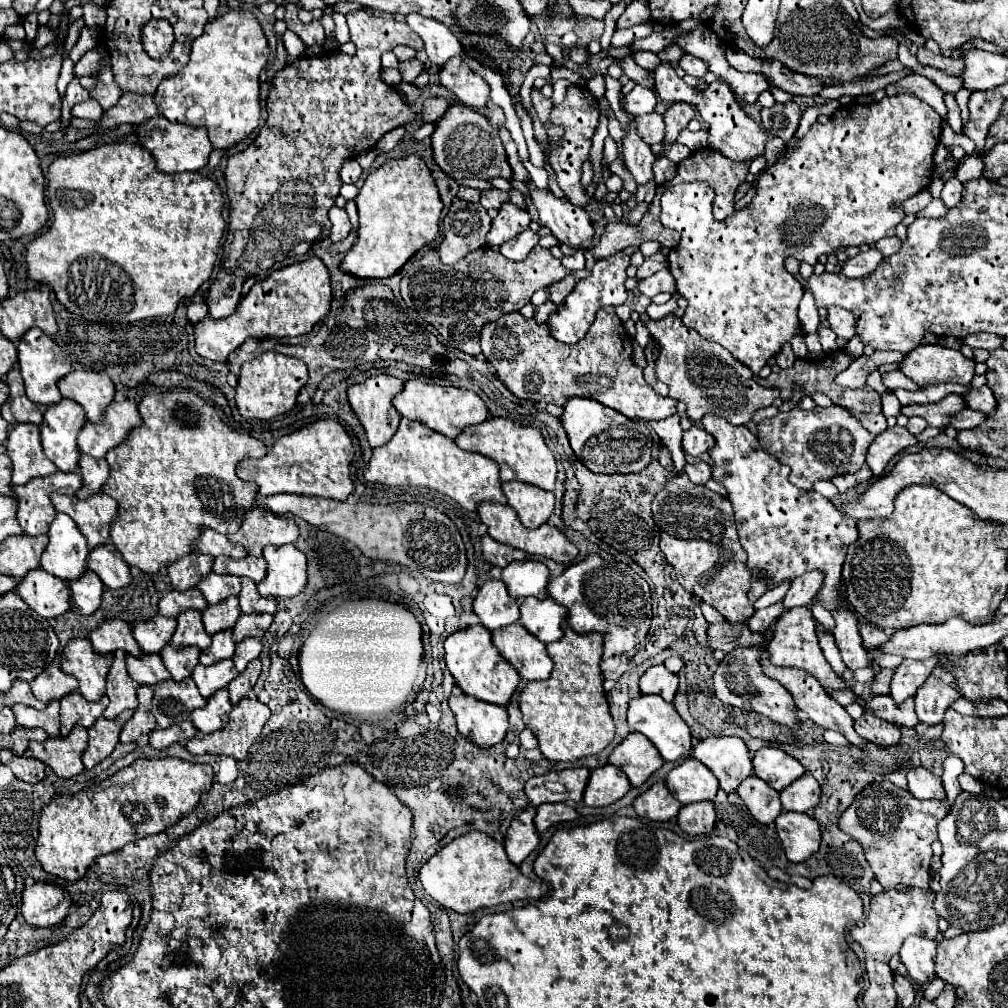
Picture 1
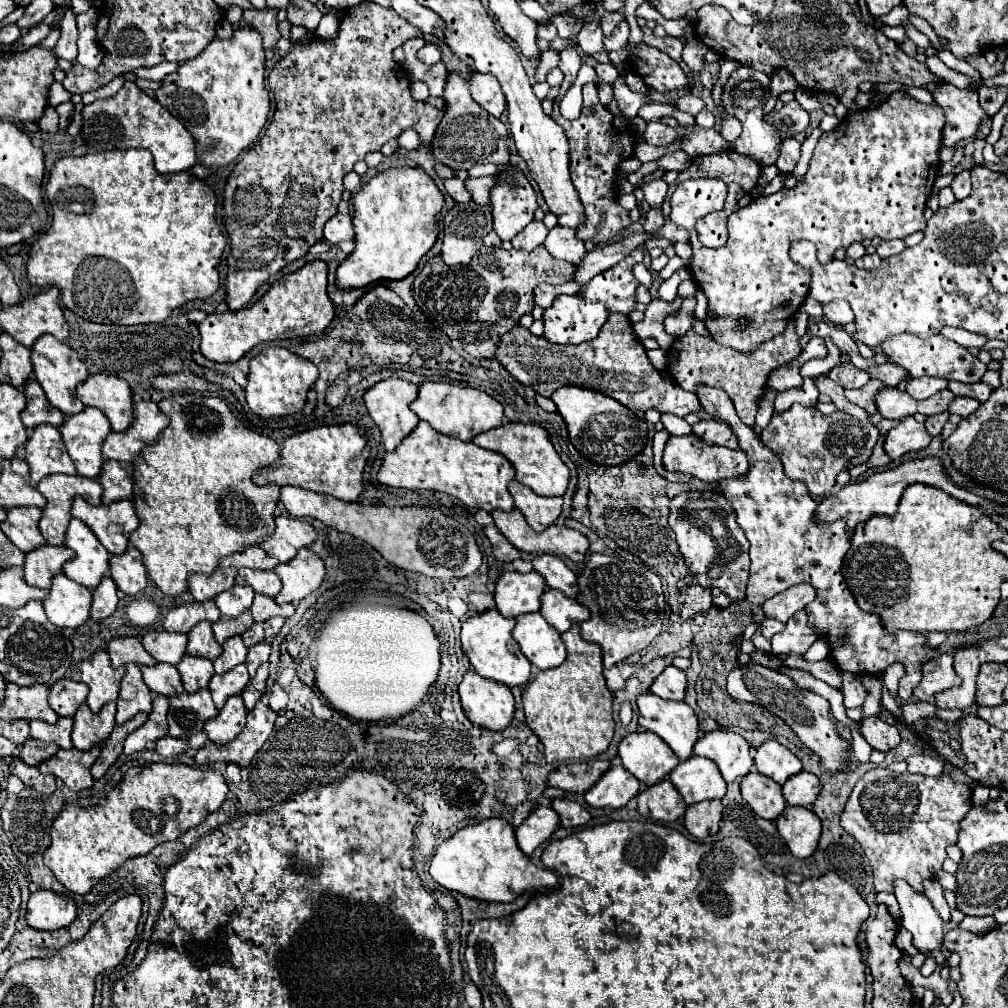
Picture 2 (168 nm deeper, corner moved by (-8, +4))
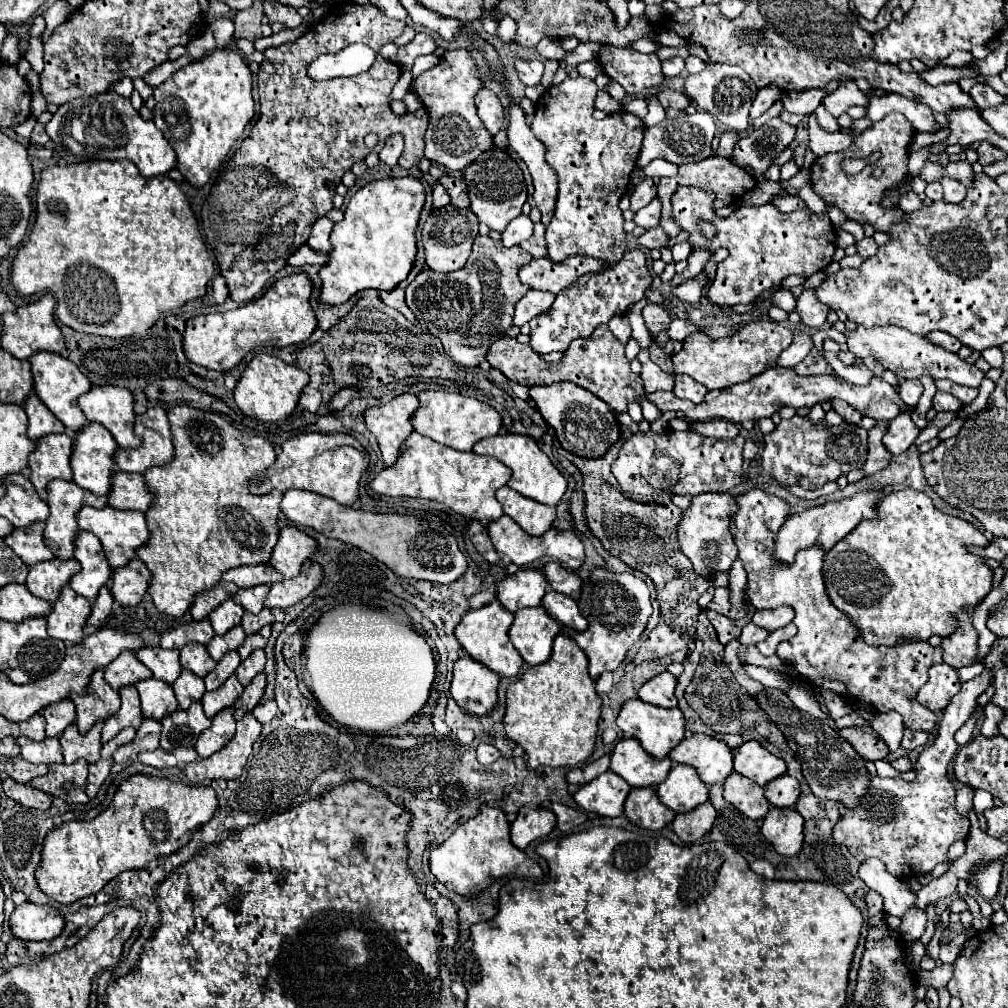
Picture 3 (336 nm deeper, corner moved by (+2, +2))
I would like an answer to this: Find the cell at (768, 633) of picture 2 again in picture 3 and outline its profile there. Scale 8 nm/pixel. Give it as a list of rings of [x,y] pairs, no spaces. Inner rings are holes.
[[[747,623],[747,625],[743,627],[743,633],[741,633],[739,641],[745,643],[745,645],[755,645],[755,643],[767,639],[767,637],[769,637],[769,631],[767,631],[767,629],[761,629],[761,627],[753,625],[753,623]]]

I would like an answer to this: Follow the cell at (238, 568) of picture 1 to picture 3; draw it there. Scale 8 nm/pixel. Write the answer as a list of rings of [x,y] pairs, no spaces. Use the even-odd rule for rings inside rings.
[[[255,585],[251,589],[239,589],[231,599],[235,599],[243,609],[251,613],[259,613],[263,609],[263,601],[269,593],[269,585]]]

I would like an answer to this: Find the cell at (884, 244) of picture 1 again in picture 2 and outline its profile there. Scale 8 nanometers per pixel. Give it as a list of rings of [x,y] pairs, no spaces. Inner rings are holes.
[[[893,239],[893,241],[881,241],[879,245],[877,245],[877,255],[879,257],[891,257],[891,255],[897,255],[897,253],[901,253],[905,249],[905,243],[901,241],[901,239]]]

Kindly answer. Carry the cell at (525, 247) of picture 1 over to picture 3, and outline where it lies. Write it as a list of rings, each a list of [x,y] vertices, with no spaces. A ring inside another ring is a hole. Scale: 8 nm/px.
[[[527,215],[515,217],[515,219],[507,225],[507,229],[501,233],[505,247],[519,245],[521,241],[527,241],[531,235],[533,235],[533,221],[531,221]]]

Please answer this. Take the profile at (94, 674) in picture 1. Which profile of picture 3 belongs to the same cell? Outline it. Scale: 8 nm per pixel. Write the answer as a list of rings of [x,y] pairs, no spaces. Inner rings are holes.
[[[95,669],[85,693],[69,695],[77,707],[77,725],[81,733],[87,733],[99,719],[113,715],[119,709],[119,695],[103,679],[103,669]]]

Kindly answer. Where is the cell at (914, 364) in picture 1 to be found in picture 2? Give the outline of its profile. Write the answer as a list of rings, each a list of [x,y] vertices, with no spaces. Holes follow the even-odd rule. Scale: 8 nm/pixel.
[[[897,335],[893,339],[885,339],[885,343],[881,343],[881,349],[889,357],[889,361],[903,367],[909,373],[909,377],[929,375],[929,377],[941,377],[947,381],[953,379],[963,383],[977,383],[987,371],[987,365],[981,363],[977,357],[973,357],[965,347],[951,343],[941,335],[933,335],[929,339],[921,339],[917,335]]]

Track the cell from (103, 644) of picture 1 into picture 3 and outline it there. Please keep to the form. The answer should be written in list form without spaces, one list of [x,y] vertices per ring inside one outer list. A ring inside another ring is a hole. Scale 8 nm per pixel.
[[[121,653],[103,671],[105,671],[105,681],[113,689],[119,689],[123,685],[133,685],[139,679],[151,677],[151,671],[135,657],[135,653]]]

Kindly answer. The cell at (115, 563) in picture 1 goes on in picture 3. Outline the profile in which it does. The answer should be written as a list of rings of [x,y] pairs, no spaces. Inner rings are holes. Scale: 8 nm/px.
[[[131,559],[129,565],[113,571],[111,577],[113,599],[119,601],[123,607],[137,605],[149,587],[149,577],[151,573],[145,567],[145,563],[139,559]]]

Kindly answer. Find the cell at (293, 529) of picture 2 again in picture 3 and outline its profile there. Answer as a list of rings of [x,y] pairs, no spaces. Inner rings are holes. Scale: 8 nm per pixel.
[[[285,525],[279,531],[277,545],[273,547],[269,563],[283,573],[283,577],[295,577],[305,559],[317,551],[317,541],[293,525]]]

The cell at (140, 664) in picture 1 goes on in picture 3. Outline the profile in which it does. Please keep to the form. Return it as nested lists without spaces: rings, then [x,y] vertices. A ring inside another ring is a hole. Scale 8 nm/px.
[[[151,677],[151,679],[137,681],[135,687],[141,695],[143,717],[161,719],[165,715],[171,715],[177,709],[177,699],[175,699],[175,693],[173,693],[171,685]]]

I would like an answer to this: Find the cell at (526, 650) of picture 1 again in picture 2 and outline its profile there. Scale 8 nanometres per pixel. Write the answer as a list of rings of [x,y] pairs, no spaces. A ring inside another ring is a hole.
[[[539,611],[519,615],[513,629],[513,637],[519,643],[525,657],[537,669],[553,669],[565,661],[565,645],[561,633],[551,627]]]

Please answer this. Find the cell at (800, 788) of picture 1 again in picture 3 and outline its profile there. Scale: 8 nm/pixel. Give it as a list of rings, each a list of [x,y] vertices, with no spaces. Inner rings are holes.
[[[781,775],[765,785],[765,797],[775,807],[795,807],[799,793],[801,793],[799,781],[791,775]]]

